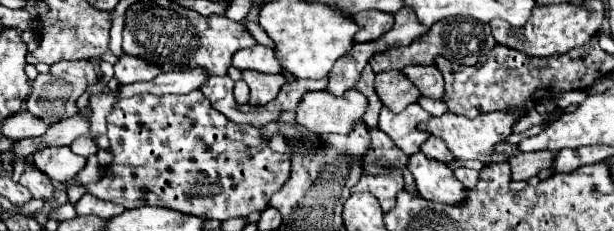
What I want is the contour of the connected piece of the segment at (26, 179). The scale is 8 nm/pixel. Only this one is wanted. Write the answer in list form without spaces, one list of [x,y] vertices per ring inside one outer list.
[[[25,165],[25,173],[23,173],[19,183],[31,191],[33,199],[43,199],[43,201],[55,199],[55,187],[53,187],[51,179],[45,177],[45,173],[37,171],[31,165]]]

